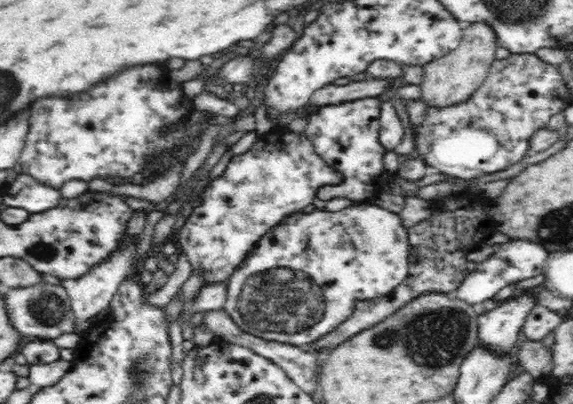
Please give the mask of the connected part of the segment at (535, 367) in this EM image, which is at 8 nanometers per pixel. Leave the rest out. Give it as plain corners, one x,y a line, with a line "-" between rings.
541,341
523,342
517,357
520,370
529,372
534,378
547,375
553,369
553,350

